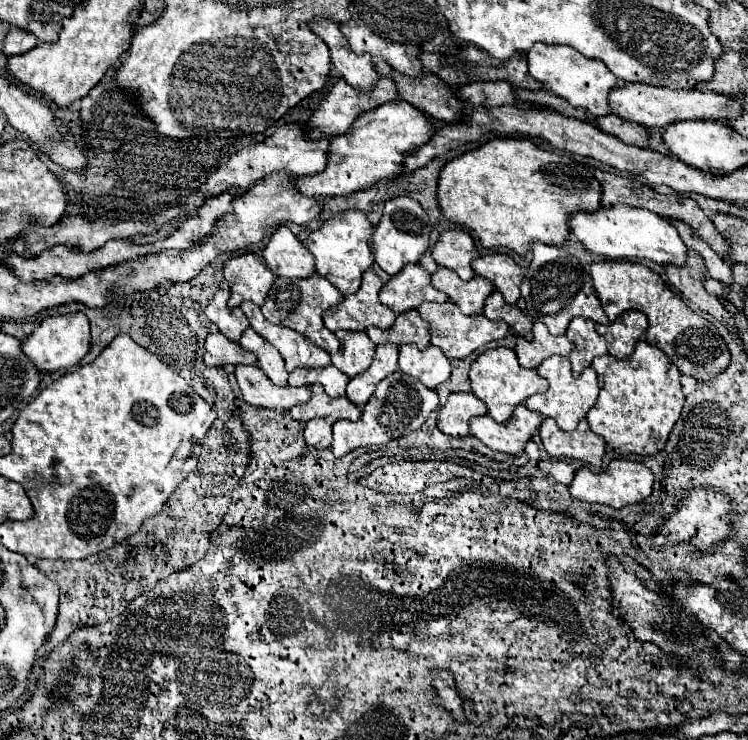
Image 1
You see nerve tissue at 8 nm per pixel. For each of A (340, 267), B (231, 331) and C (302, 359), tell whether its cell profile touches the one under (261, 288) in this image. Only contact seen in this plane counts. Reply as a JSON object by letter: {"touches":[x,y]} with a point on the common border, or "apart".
{"A":"apart","B":{"touches":[229,298]},"C":{"touches":[251,302]}}

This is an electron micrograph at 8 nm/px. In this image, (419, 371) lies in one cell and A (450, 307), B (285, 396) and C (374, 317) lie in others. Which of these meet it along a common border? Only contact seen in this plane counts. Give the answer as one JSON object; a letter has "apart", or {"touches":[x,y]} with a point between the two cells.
{"A":{"touches":[441,351]},"B":"apart","C":"apart"}

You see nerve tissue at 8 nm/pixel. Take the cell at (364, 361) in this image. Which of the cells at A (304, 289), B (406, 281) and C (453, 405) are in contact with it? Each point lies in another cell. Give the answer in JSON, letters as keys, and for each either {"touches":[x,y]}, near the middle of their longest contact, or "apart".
{"A":{"touches":[338,343]},"B":"apart","C":"apart"}

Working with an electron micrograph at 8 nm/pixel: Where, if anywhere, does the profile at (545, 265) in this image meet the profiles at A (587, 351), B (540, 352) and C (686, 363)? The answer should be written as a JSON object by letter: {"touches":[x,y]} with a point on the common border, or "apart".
{"A":{"touches":[580,316]},"B":{"touches":[547,328]},"C":{"touches":[597,296]}}

